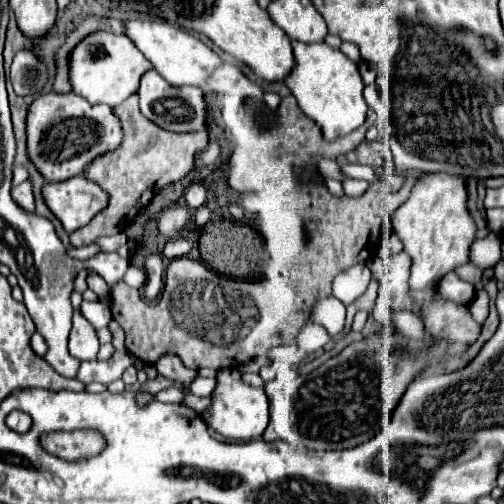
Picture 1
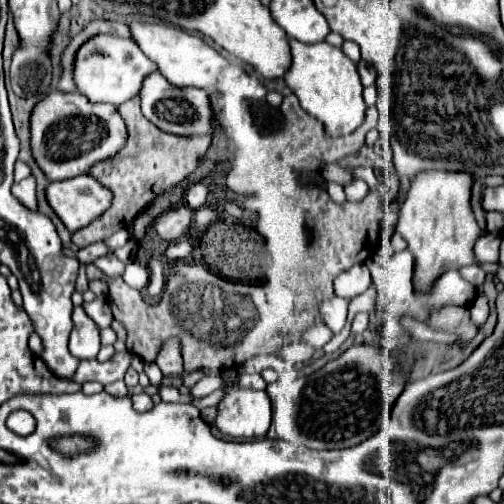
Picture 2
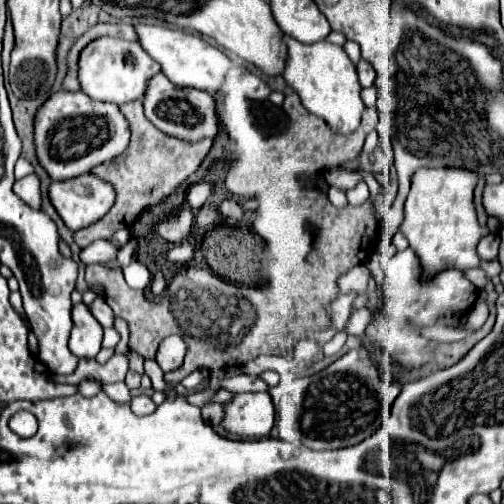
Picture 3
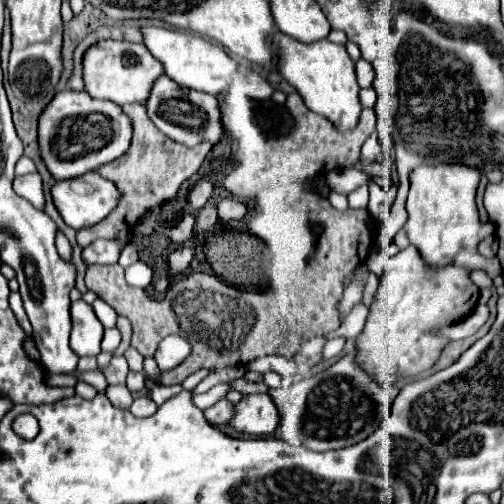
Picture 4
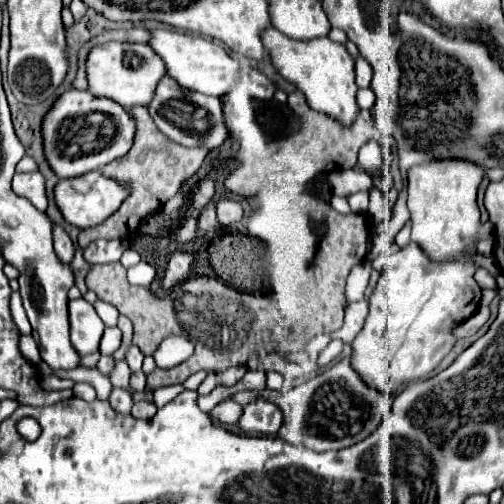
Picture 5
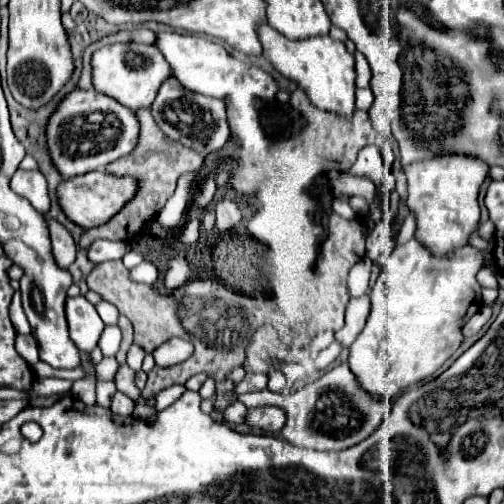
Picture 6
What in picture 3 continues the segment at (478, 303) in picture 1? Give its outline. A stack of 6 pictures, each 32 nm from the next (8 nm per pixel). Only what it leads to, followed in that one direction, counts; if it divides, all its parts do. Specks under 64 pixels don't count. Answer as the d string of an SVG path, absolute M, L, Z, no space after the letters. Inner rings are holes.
M478 298L476 304L472 306L472 310L468 312L468 320L470 320L468 324L474 326L474 330L478 330L486 322L486 318L488 318L488 304L486 304L486 300Z

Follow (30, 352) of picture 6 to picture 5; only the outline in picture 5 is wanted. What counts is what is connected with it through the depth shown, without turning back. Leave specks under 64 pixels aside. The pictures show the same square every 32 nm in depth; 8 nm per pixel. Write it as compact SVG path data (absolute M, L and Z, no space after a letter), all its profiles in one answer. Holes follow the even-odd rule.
M24 336L20 340L20 348L22 348L22 354L32 360L32 364L40 364L40 354L38 354L38 348L36 348L36 342L32 336Z

